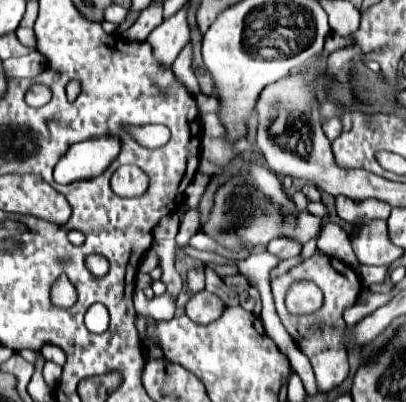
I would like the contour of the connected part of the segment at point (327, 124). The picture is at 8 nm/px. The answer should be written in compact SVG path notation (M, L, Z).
M338 117L330 118L323 123L323 131L331 142L340 135L341 130L342 123Z

